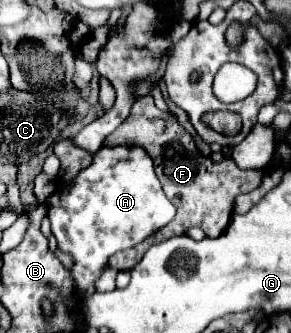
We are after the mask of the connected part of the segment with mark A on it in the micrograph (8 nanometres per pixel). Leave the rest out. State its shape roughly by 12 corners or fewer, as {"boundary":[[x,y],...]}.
{"boundary":[[104,146],[48,198],[82,298],[176,208],[142,146]]}

